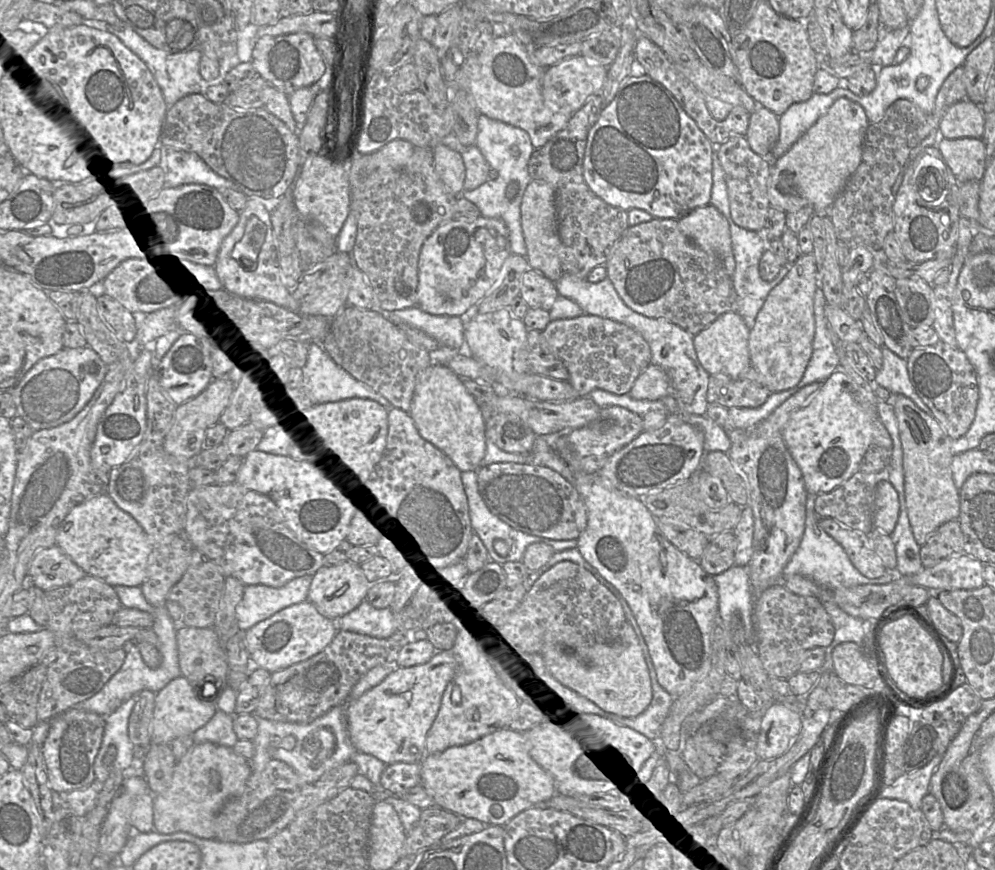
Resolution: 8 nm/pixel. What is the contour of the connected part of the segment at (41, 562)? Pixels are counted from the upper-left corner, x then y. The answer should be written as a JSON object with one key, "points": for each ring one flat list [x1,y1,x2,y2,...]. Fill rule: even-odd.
{"points":[[57,545,39,550,27,570,29,583,43,591,71,585,86,575]]}

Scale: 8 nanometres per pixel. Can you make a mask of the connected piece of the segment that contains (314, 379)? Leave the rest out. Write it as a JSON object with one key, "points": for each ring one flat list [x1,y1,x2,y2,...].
{"points":[[310,343,307,362,302,370,305,391,314,405,365,398,378,402,387,411,394,408,382,395,338,366,320,344]]}

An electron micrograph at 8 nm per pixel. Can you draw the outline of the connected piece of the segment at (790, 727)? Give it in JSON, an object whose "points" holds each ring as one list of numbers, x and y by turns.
{"points":[[782,703,769,704,763,711,755,752,759,760,784,754,801,731,801,714]]}

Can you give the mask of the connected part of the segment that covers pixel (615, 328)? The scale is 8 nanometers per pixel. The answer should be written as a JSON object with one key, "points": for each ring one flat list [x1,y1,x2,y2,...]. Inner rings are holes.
{"points":[[585,313,575,318,551,320,541,331,541,344,545,351,552,353,564,363,569,372,568,382,580,397,588,397,594,389,617,395,627,394,638,376,651,363,650,346,637,331,612,319]]}

